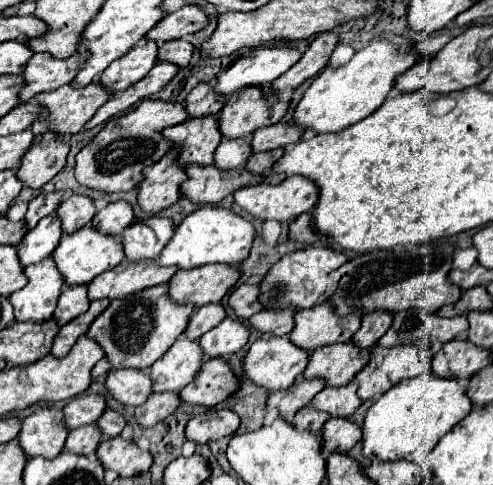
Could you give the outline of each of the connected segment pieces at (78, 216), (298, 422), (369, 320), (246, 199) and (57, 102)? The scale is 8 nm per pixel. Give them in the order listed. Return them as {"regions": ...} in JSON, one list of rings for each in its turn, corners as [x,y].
{"regions":[[[[68,196],[54,212],[54,216],[58,216],[58,220],[62,222],[62,234],[72,234],[84,228],[94,214],[96,214],[94,202],[86,196]]],[[[304,406],[302,410],[296,412],[296,416],[292,420],[292,426],[294,428],[304,428],[306,432],[320,432],[328,418],[330,416],[326,412],[318,412],[318,410],[310,408],[310,406]]],[[[374,312],[370,316],[364,316],[360,330],[352,336],[352,344],[356,344],[358,348],[370,348],[386,334],[390,326],[392,326],[392,314],[388,312]]],[[[302,176],[286,178],[284,182],[280,182],[276,186],[270,186],[270,184],[262,182],[262,184],[256,184],[256,186],[240,188],[234,194],[234,202],[242,210],[246,210],[250,216],[260,218],[260,220],[276,220],[276,222],[282,222],[282,224],[288,224],[294,218],[298,218],[300,214],[308,212],[316,204],[316,198],[318,198],[318,188],[314,186],[314,182],[310,182]]],[[[92,82],[84,88],[72,88],[72,84],[64,84],[52,92],[42,92],[36,96],[36,100],[46,106],[50,114],[46,120],[34,122],[30,130],[36,134],[36,138],[40,138],[48,128],[60,132],[60,136],[76,134],[110,98],[112,96],[100,88],[100,82]]]]}

